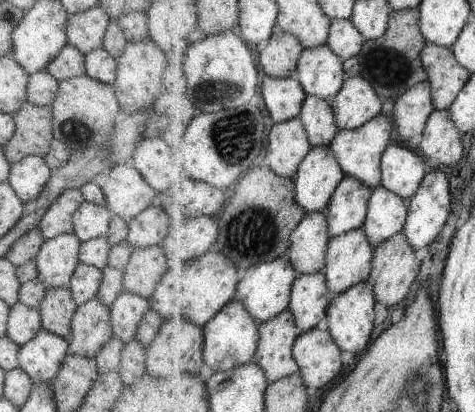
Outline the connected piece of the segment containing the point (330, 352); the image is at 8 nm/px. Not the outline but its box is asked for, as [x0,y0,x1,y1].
[294,328,341,391]

